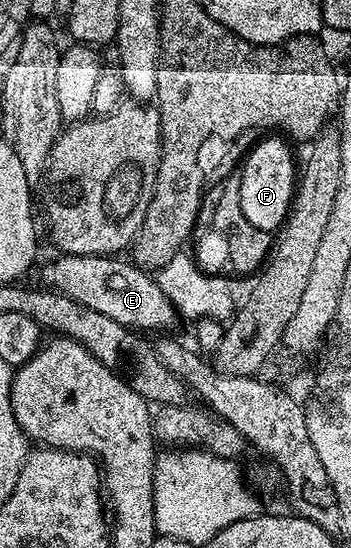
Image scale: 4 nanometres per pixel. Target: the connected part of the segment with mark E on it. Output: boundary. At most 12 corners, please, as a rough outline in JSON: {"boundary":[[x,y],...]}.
{"boundary":[[63,254],[42,285],[130,326],[163,330],[176,308],[122,257]]}

